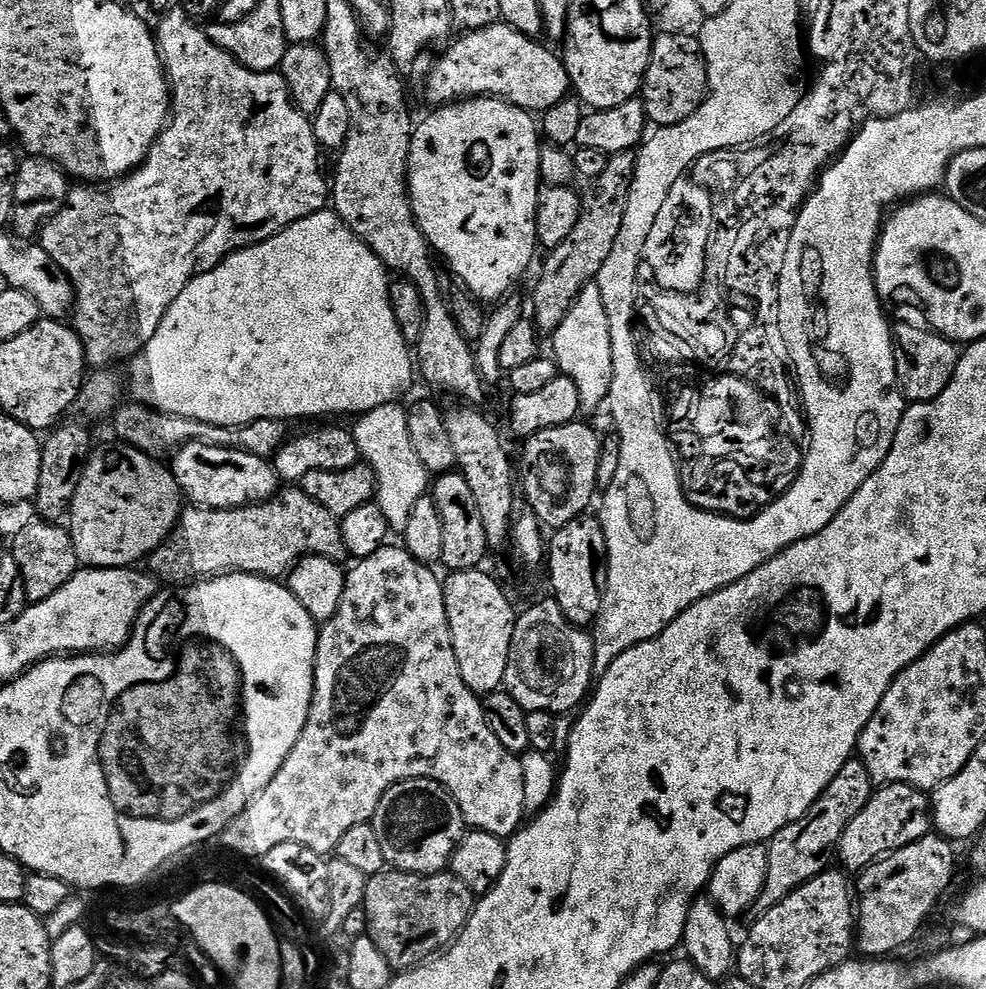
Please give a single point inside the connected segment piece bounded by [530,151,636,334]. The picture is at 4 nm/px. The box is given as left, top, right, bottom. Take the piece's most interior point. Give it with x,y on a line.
570,267

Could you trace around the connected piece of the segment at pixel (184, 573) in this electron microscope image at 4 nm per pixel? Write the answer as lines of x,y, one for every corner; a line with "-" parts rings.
284,486
271,500
244,508
185,507
168,539
147,557
146,568
157,581
169,580
172,586
222,576
225,572
284,578
301,557
325,556
340,562
348,551
349,545
342,542
338,517
318,506
299,486

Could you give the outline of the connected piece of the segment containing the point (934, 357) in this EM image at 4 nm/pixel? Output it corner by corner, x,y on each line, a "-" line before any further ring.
896,324
892,330
892,345
896,359
896,381
905,401
912,404
924,404
927,400
938,398
946,386
950,386
950,378
954,378
954,370
960,361
961,349
953,341
947,340
931,327
919,328
916,324

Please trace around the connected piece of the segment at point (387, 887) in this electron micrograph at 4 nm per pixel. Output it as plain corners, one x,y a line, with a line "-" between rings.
385,870
369,879
364,895
368,932
394,970
415,968
435,957
459,936
474,907
474,893
451,871
433,876

